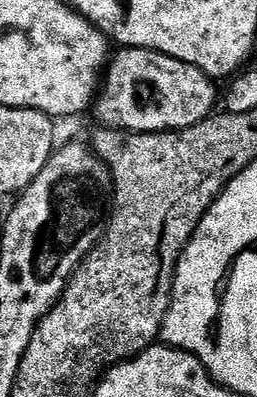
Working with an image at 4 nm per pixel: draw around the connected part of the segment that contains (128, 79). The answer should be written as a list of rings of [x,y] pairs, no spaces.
[[[144,46],[126,48],[105,70],[102,96],[94,103],[103,128],[131,134],[161,133],[185,129],[211,116],[218,91],[205,70],[168,60]]]

